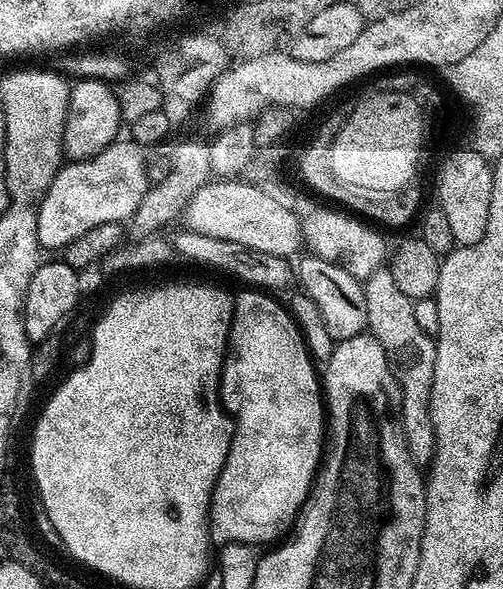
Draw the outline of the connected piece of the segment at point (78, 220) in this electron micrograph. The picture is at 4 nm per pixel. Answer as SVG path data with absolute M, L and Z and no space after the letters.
M116 142L87 160L72 163L71 176L60 170L53 178L37 214L37 238L40 249L66 248L70 237L85 234L105 222L123 224L141 206L149 187L144 149L134 142Z

